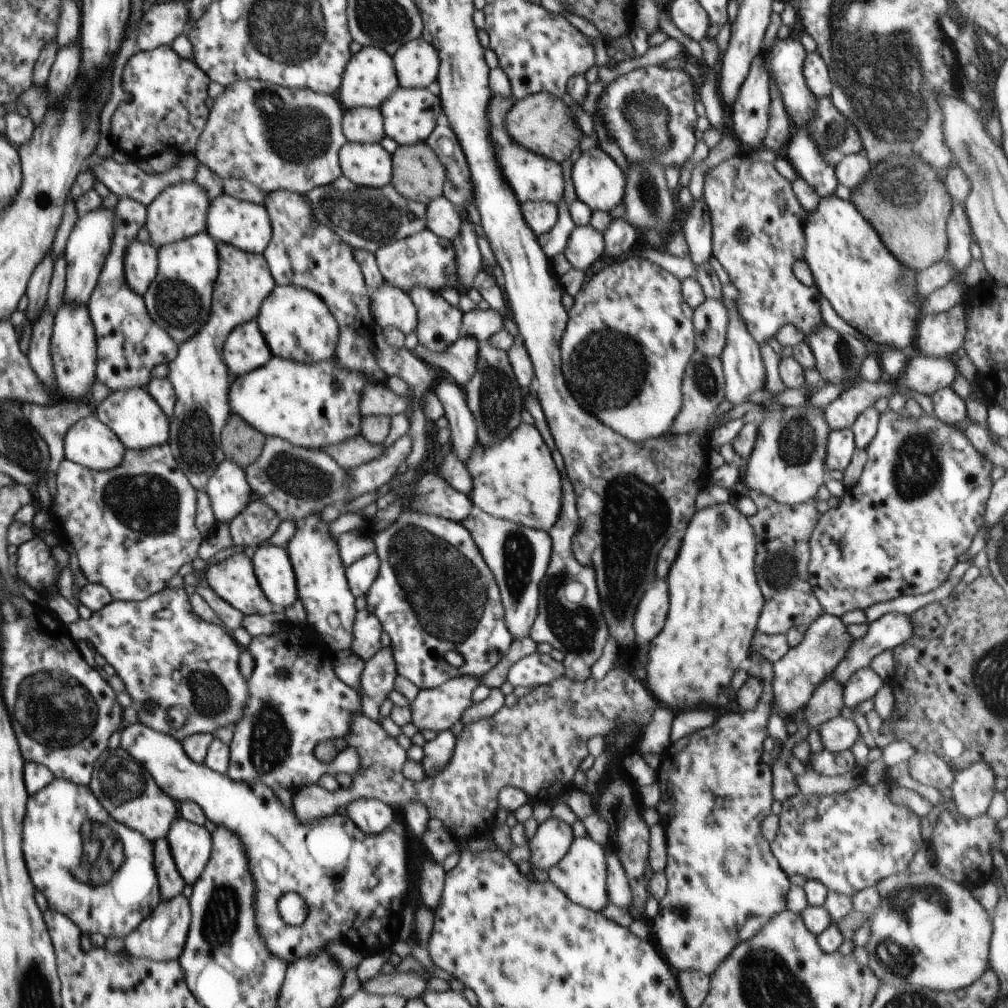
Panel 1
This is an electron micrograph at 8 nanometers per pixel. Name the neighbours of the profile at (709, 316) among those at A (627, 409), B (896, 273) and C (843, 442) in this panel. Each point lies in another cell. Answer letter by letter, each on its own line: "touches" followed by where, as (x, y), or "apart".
A: touches (693, 329)
B: apart
C: apart

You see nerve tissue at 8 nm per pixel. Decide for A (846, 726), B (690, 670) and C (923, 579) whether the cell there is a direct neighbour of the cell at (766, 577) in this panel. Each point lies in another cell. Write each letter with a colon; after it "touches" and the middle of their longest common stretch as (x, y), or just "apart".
A: apart
B: touches (756, 573)
C: touches (808, 569)

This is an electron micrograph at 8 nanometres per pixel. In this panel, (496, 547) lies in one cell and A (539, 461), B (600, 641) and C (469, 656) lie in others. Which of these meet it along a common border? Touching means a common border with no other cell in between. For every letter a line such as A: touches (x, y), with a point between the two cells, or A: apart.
A: touches (509, 519)
B: touches (539, 583)
C: touches (492, 574)

